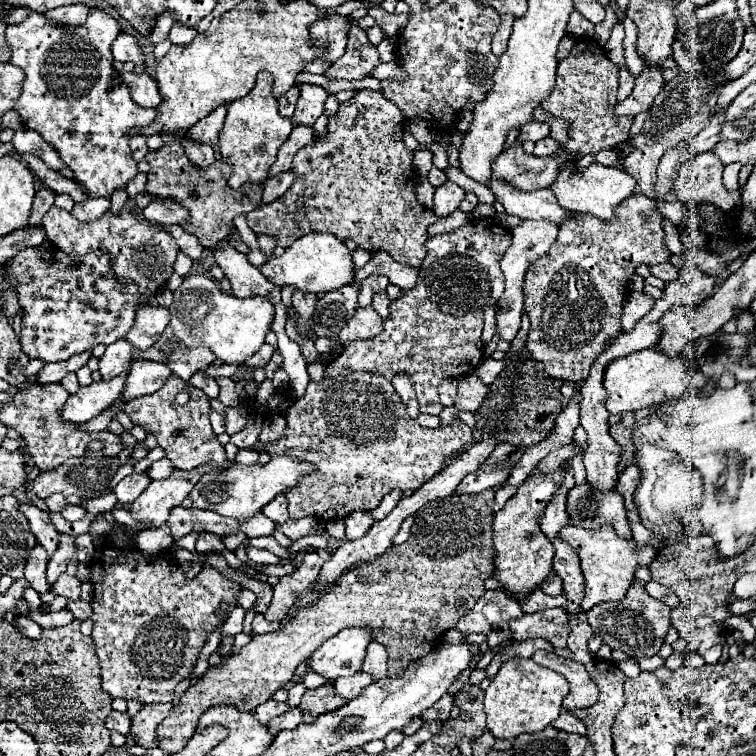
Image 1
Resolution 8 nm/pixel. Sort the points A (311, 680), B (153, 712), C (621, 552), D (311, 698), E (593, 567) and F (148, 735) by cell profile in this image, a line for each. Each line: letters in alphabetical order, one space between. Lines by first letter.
A
B F
C E
D

